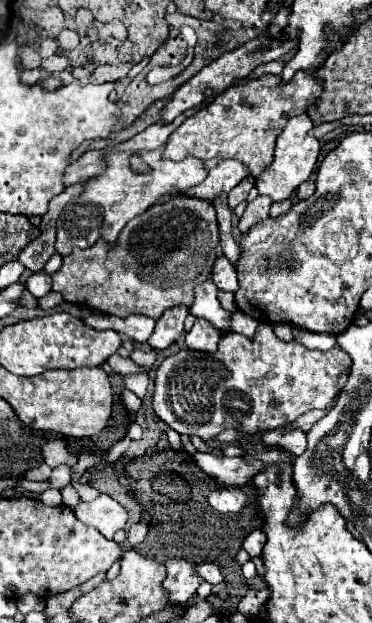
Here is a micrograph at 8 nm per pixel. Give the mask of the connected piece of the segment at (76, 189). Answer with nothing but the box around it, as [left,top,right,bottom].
[19,183,83,271]

